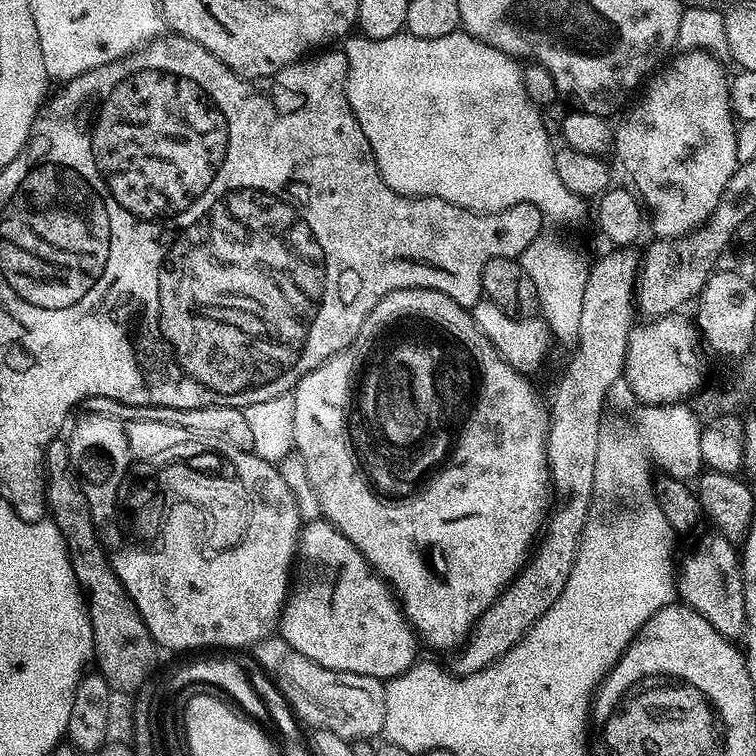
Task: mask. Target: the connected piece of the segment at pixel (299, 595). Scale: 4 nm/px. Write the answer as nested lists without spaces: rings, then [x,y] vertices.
[[[323,518],[309,520],[303,525],[298,559],[294,564],[294,591],[284,602],[278,632],[295,652],[318,662],[318,666],[373,676],[375,680],[392,680],[418,660],[418,636],[404,613],[397,593],[384,576],[374,571],[358,546],[340,532],[335,524]]]

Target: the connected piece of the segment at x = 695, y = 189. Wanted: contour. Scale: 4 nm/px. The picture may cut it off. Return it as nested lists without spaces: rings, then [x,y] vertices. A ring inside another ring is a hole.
[[[706,52],[680,54],[669,68],[661,67],[647,81],[644,97],[623,113],[624,121],[620,125],[615,125],[614,152],[616,148],[621,166],[628,171],[631,185],[649,212],[651,231],[653,228],[659,239],[678,239],[701,228],[717,208],[729,178],[736,173],[738,126],[734,121],[732,101],[728,99],[730,84],[726,76],[724,80],[719,64]]]

